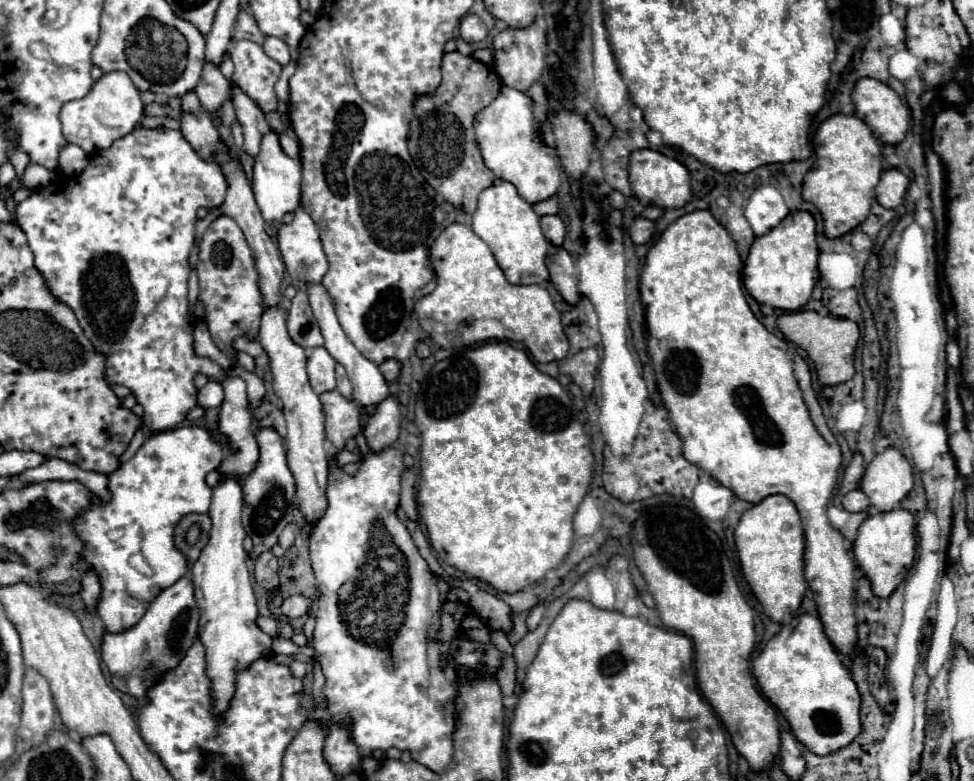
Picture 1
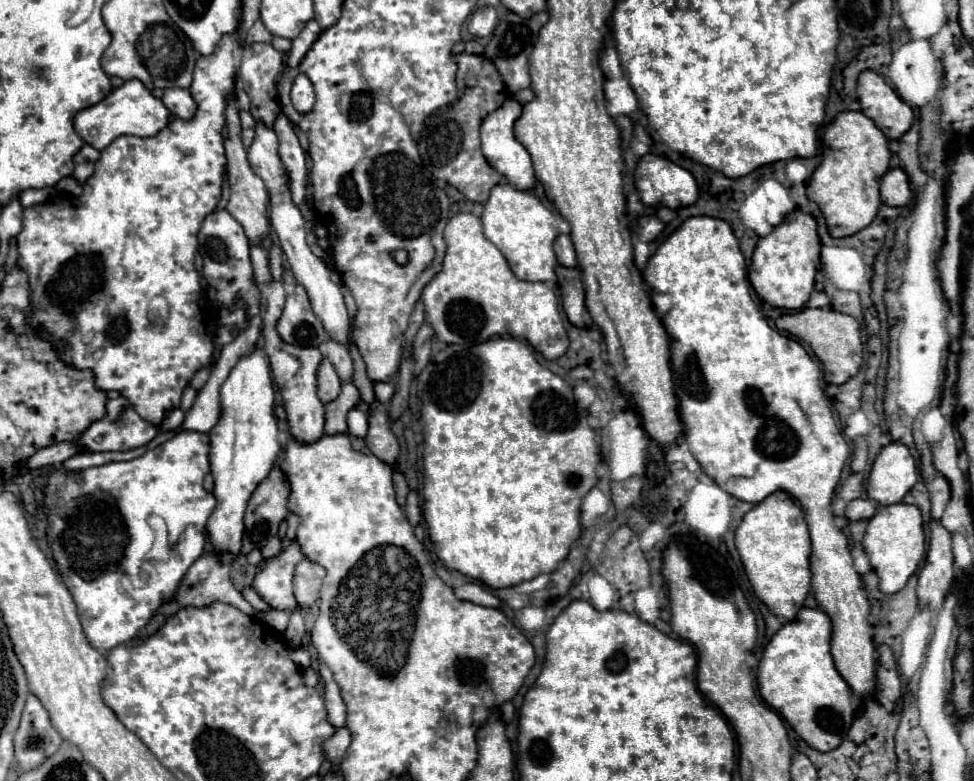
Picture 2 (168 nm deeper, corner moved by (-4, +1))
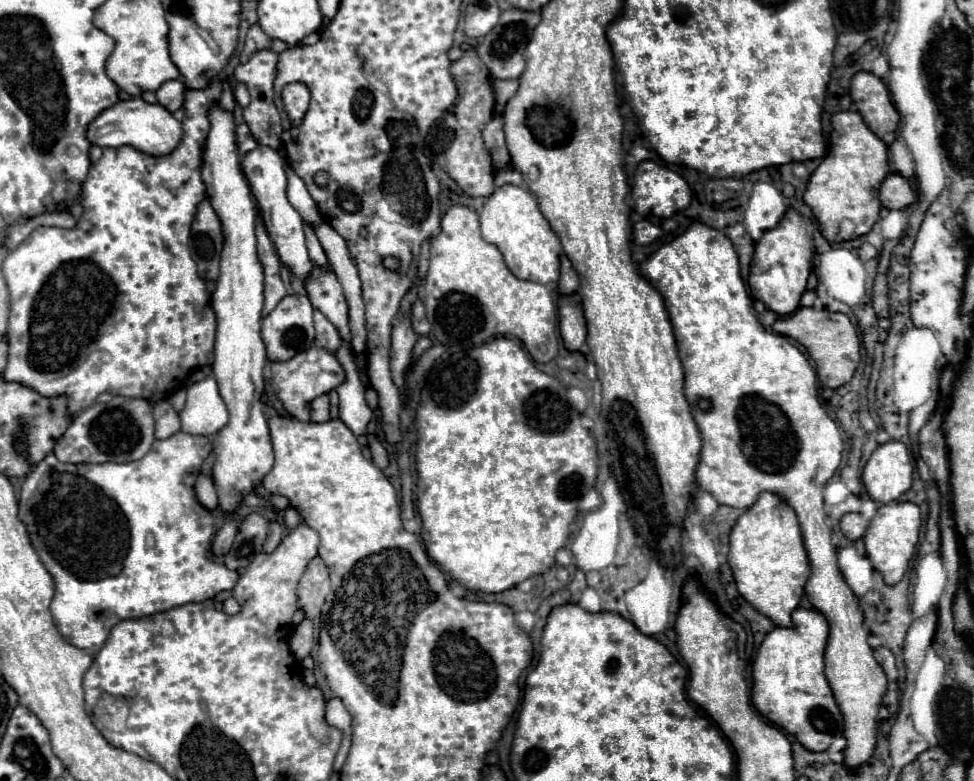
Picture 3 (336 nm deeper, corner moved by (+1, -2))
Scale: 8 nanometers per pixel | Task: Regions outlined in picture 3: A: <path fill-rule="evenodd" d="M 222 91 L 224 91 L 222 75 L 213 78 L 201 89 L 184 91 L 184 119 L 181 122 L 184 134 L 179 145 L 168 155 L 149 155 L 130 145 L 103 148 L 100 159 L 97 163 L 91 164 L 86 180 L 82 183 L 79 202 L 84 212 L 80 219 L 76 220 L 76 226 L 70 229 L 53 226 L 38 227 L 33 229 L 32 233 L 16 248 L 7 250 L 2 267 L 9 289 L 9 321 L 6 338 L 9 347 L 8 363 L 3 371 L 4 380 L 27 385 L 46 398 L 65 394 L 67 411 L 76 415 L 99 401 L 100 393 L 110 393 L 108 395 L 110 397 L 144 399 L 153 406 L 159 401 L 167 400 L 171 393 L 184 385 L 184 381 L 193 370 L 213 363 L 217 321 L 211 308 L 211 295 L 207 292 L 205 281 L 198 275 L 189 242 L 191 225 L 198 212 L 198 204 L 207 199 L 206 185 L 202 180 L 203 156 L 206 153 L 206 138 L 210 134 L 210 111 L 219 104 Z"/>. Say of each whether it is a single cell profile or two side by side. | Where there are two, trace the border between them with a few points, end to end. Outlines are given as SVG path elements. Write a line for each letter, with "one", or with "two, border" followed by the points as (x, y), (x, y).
A: one

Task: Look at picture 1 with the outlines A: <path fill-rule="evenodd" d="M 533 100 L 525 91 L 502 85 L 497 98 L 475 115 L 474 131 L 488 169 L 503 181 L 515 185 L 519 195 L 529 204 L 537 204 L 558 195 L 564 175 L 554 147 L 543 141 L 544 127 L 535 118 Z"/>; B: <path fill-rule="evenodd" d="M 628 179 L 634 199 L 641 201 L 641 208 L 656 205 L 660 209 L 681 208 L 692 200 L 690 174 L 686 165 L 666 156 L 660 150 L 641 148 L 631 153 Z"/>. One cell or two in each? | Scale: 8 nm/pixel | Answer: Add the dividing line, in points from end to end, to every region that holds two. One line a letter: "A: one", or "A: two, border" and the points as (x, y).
A: one
B: one

